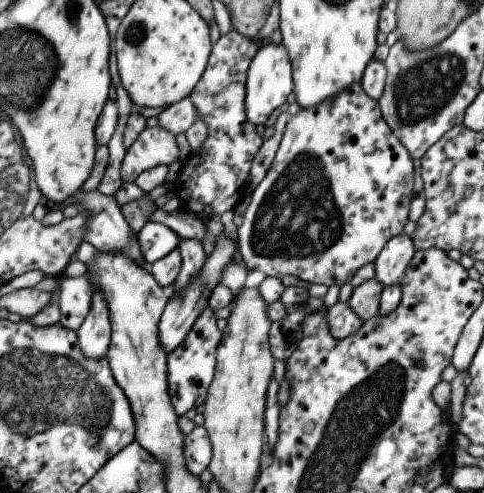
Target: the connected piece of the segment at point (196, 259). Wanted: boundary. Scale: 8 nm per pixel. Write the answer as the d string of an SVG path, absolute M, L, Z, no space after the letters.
M182 238L177 248L181 253L183 264L175 281L175 291L189 286L190 280L198 275L207 258L199 239Z

